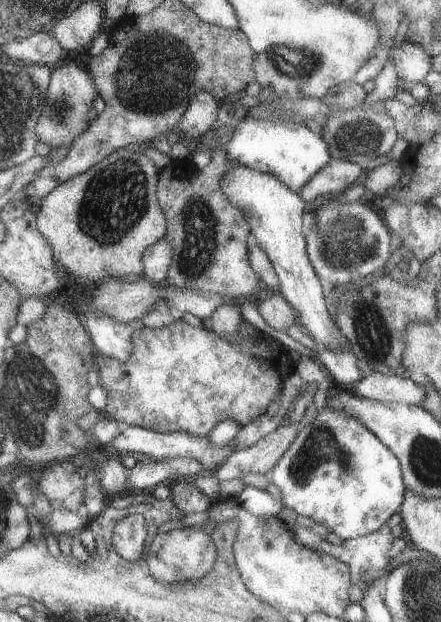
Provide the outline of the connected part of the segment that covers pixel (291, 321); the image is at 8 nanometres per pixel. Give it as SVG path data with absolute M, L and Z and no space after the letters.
M277 292L255 304L263 321L274 330L285 332L289 326L297 325L292 306Z

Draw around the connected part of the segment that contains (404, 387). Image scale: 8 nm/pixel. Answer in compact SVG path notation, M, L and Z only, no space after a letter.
M371 372L361 376L351 387L354 395L379 402L419 406L425 400L425 389L408 378L399 375L382 375Z

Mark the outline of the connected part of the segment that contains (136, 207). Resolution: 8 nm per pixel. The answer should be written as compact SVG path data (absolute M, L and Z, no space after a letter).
M126 147L57 183L39 202L35 219L39 234L51 248L54 264L94 283L107 277L141 277L143 251L164 238L166 229L165 216L155 196L157 173L151 160Z

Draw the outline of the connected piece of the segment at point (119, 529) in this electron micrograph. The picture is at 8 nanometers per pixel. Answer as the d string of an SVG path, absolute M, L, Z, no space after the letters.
M137 513L119 518L111 533L111 542L114 551L127 562L139 560L143 553L145 542L145 526L143 517Z

